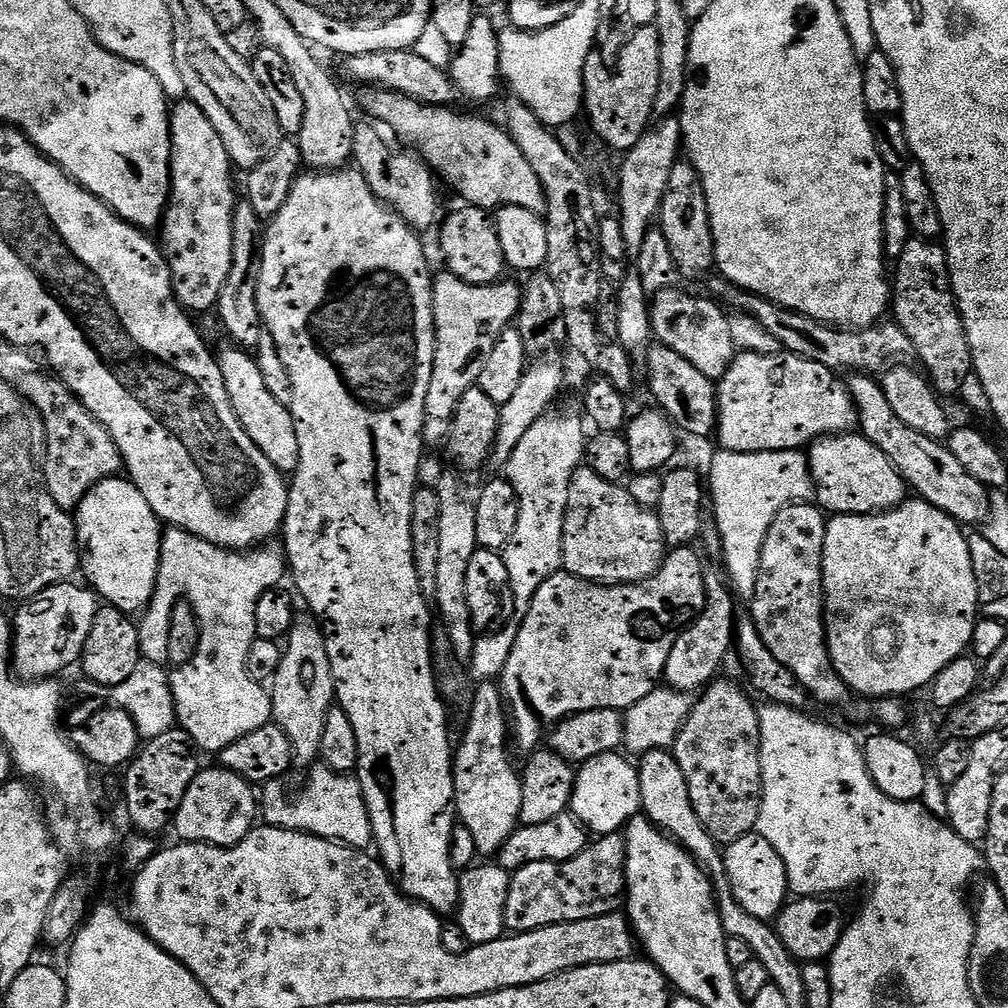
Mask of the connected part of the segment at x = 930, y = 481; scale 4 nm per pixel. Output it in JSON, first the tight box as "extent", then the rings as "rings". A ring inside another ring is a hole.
{"extent":[846,374,989,526],"rings":[[[852,374],[847,377],[846,383],[848,393],[852,395],[852,400],[856,404],[859,431],[867,440],[874,442],[874,446],[878,446],[878,450],[882,450],[882,454],[886,454],[892,459],[892,464],[900,471],[900,476],[905,480],[909,489],[919,499],[926,500],[936,508],[948,513],[961,526],[983,525],[988,513],[989,489],[980,484],[978,478],[974,478],[974,474],[970,474],[970,470],[966,470],[966,466],[962,466],[962,462],[958,462],[958,458],[954,458],[947,443],[930,438],[926,434],[918,434],[918,430],[910,430],[910,426],[906,426],[906,422],[902,422],[902,418],[898,418],[898,414],[894,414],[894,410],[890,410],[890,402],[886,402],[886,394],[880,388],[879,379],[868,374]]]}

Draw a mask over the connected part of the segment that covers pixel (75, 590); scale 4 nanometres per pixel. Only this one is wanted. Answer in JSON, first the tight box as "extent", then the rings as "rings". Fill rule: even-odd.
{"extent":[12,582,98,682],"rings":[[[65,582],[50,586],[17,607],[20,609],[16,612],[16,620],[14,616],[14,643],[12,646],[14,672],[17,677],[28,682],[39,682],[59,677],[59,672],[66,671],[71,664],[81,663],[86,638],[90,638],[90,626],[94,626],[98,597],[91,587],[83,583],[80,583],[81,585],[76,583]]]}

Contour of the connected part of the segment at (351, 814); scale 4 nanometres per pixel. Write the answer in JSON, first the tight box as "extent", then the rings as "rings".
{"extent":[262,762,373,850],"rings":[[[317,762],[307,769],[300,792],[291,796],[280,780],[271,780],[262,788],[262,820],[273,828],[289,828],[295,832],[308,832],[323,840],[334,840],[347,848],[368,850],[373,847],[372,823],[366,808],[362,786],[355,775],[336,772]]]}

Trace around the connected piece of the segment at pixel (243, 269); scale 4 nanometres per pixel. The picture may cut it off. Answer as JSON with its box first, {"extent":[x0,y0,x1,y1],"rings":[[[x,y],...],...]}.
{"extent":[216,202,265,350],"rings":[[[240,202],[236,206],[234,216],[234,262],[230,266],[230,278],[226,278],[226,286],[222,286],[222,294],[218,298],[216,308],[220,312],[220,320],[228,327],[233,341],[245,350],[254,350],[260,344],[260,336],[265,332],[264,319],[258,310],[258,280],[260,278],[260,250],[265,221],[254,212],[249,202]]]}

